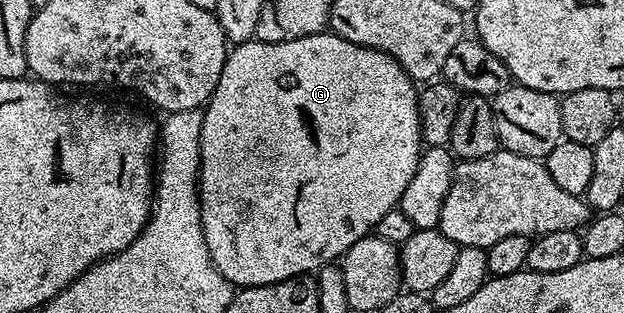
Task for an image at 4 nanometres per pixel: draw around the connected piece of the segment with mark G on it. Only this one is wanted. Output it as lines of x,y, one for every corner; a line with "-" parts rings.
331,31
315,33
309,37
280,39
284,41
272,42
260,40
241,41
229,52
226,63
222,67
222,75
216,84
216,89
212,92
212,97
208,100
208,104
203,106
202,120
200,123
200,218
202,219
202,227
204,228
204,238
206,239
206,247
210,251
212,262
233,287
258,287
259,285
278,283
291,277
311,274
313,271
319,270
320,266
333,264
337,259
343,258
344,252
350,246
358,243
358,239
369,236
375,230
376,224
380,222
382,215
386,215
386,211
390,211
399,206
402,191
406,191
406,183
410,183
410,179
414,179
414,171
418,167
422,152
418,85
417,82
408,76
408,72
397,63
395,57
386,55
380,49
371,49
370,47
362,47
358,43
350,43

